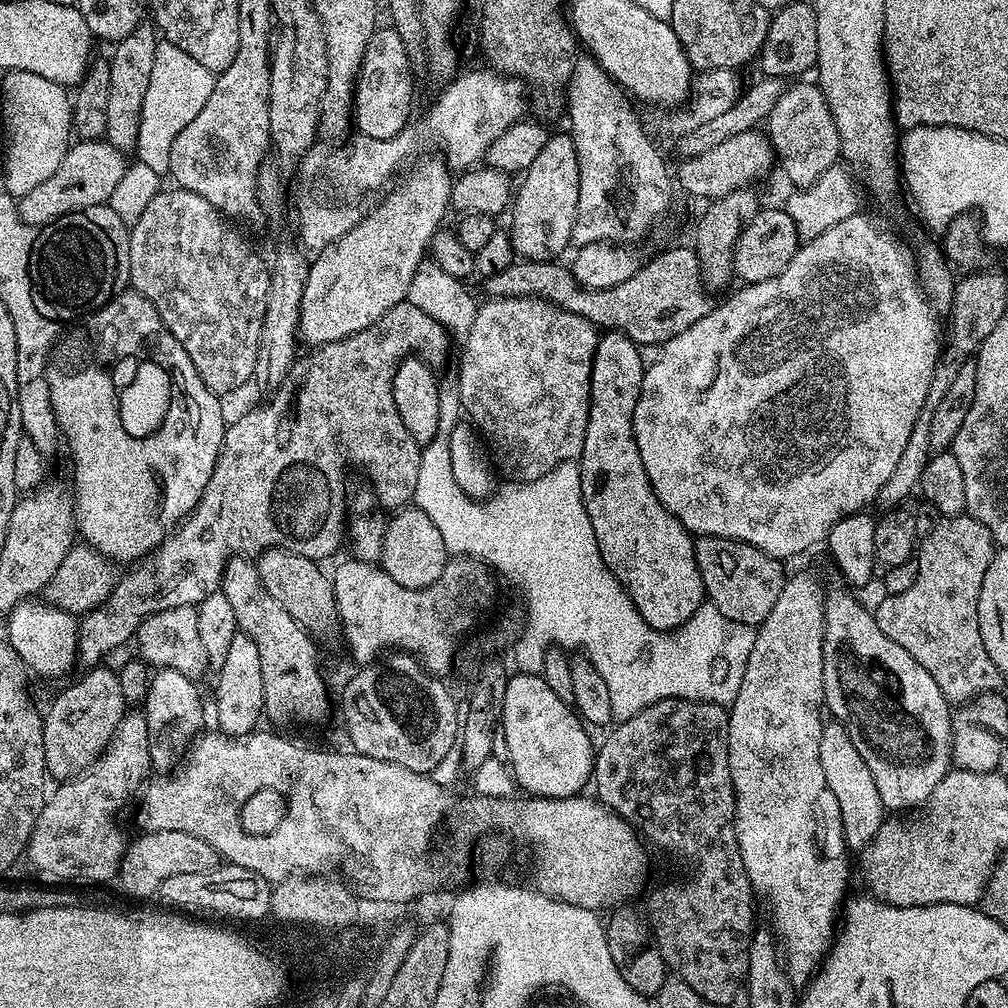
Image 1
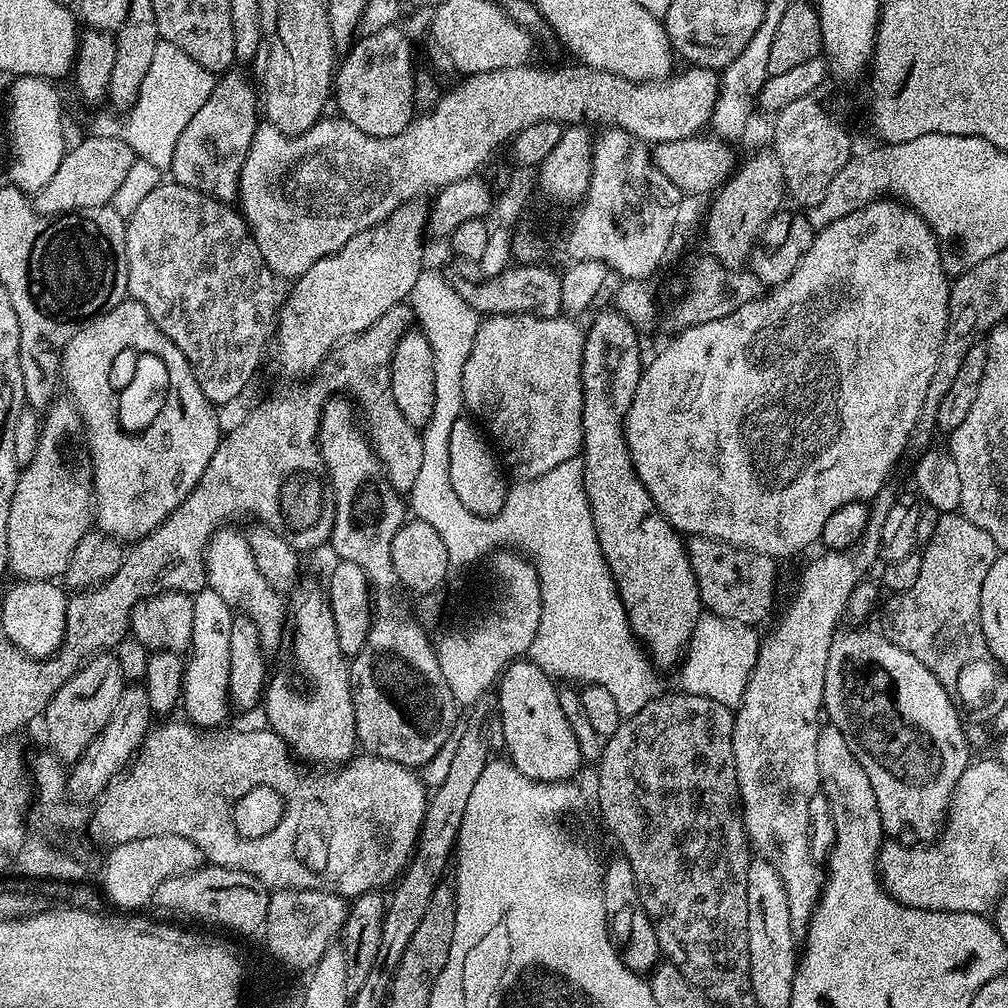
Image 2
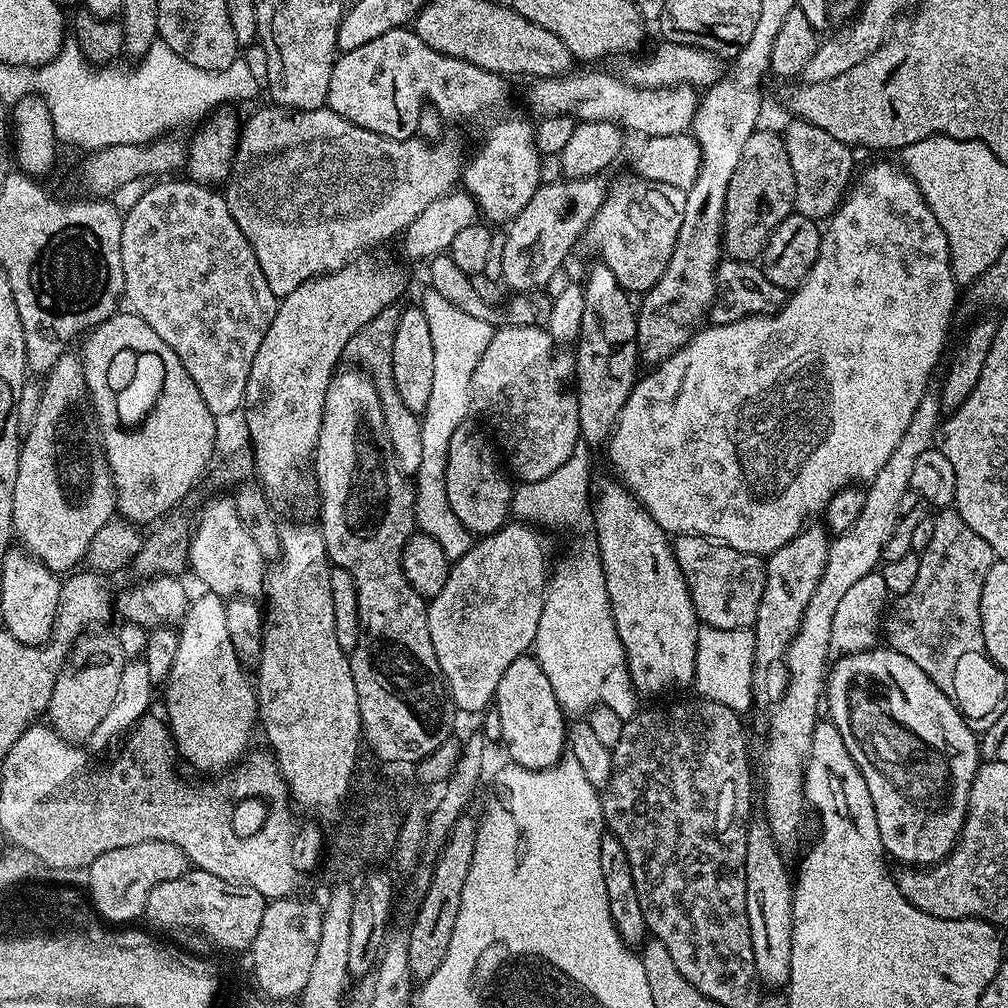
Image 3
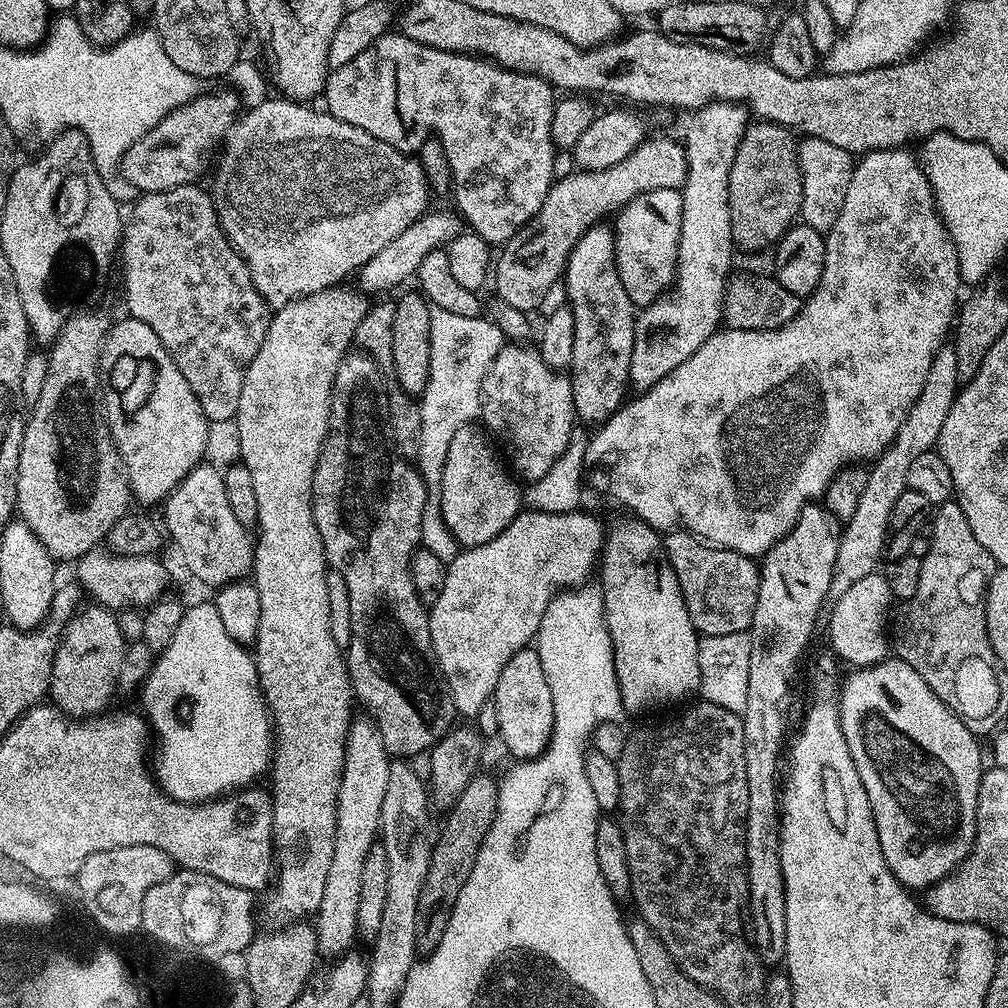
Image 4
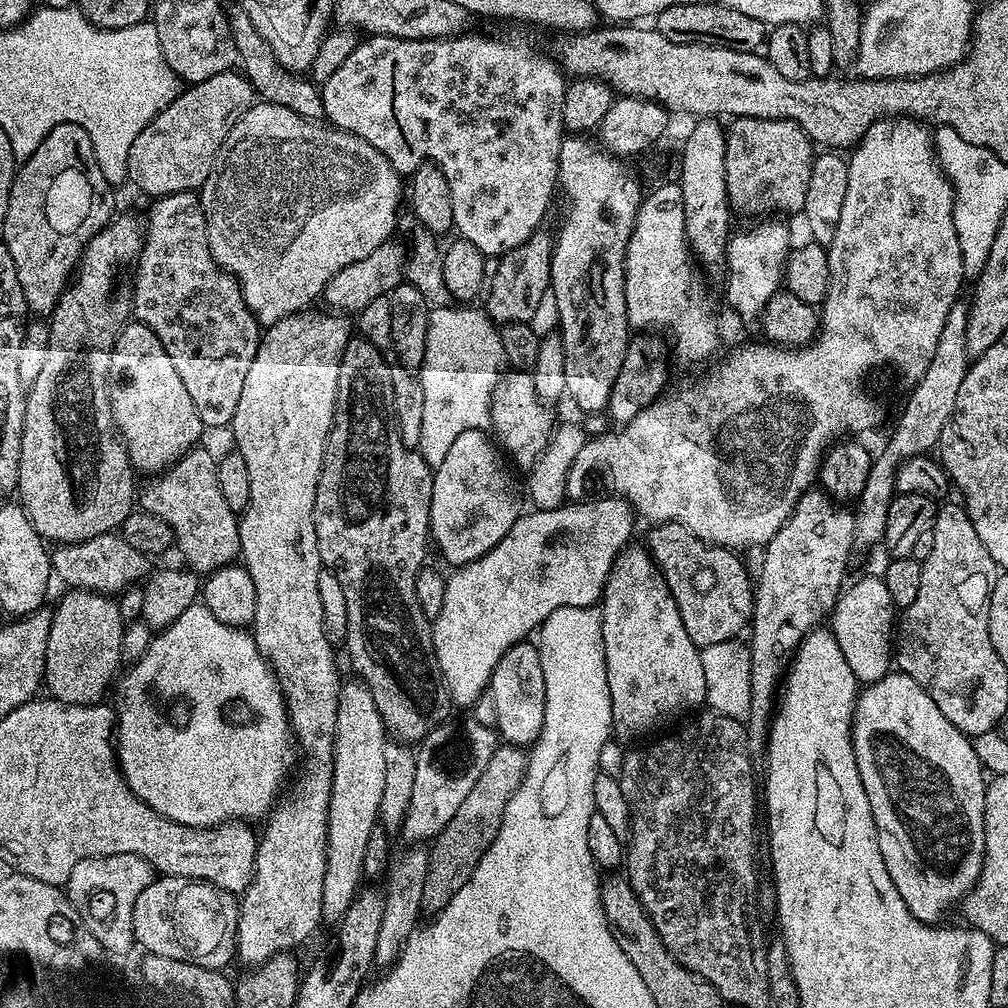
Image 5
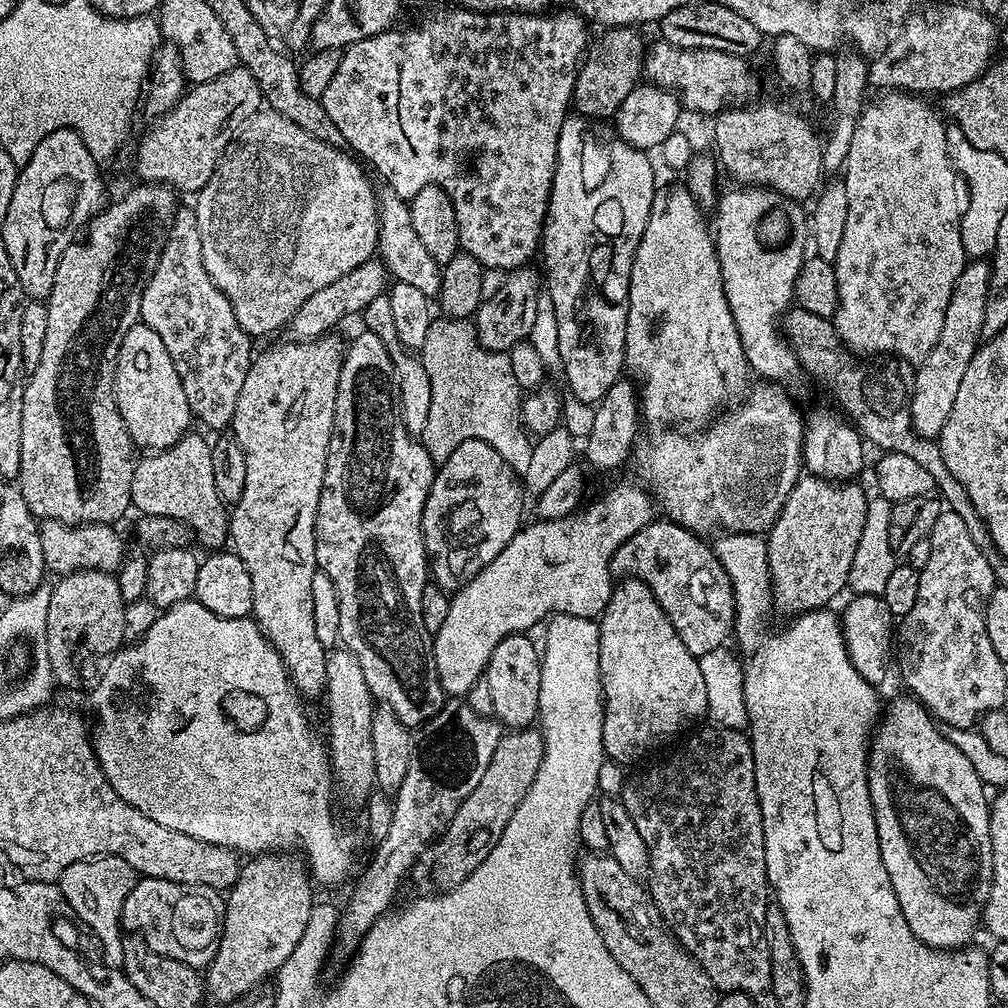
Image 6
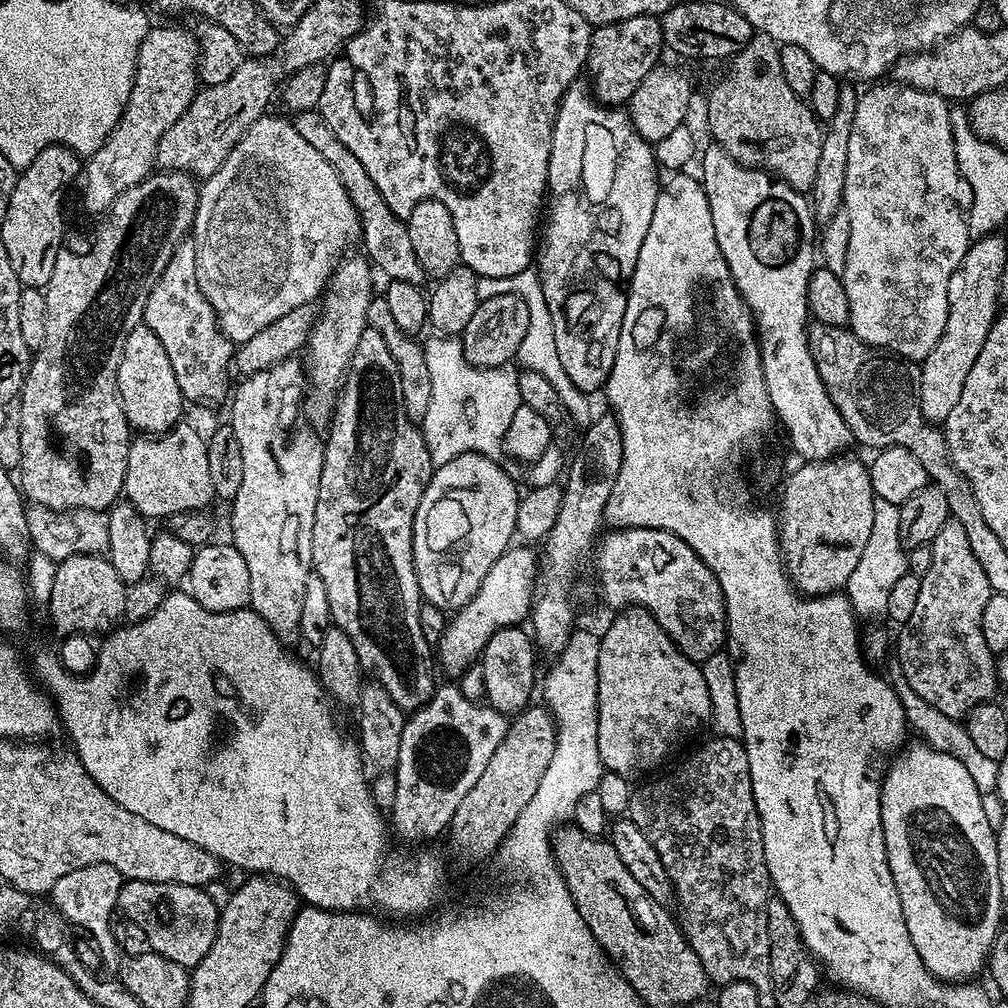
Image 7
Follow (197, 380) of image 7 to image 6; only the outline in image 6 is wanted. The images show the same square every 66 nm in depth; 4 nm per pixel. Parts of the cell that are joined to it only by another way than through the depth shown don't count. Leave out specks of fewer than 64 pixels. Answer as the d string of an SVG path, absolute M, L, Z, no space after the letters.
M181 207L177 211L158 258L158 266L154 266L154 274L144 281L140 320L150 326L158 338L162 338L166 354L170 354L170 362L174 362L174 370L178 370L182 390L186 390L186 402L190 402L193 417L197 421L205 420L208 424L231 425L234 406L238 406L238 394L242 394L242 382L246 382L246 374L254 359L254 340L242 330L238 318L234 318L234 310L226 294L214 286L210 274L206 274L206 266L202 266L202 242L196 213L191 207Z

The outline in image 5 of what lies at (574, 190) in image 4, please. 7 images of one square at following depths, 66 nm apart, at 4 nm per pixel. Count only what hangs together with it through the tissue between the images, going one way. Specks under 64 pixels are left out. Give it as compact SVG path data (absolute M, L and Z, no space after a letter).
M537 230L522 246L510 250L505 256L495 261L496 273L491 273L490 283L486 288L488 319L497 325L527 324L534 318L534 310L538 310L538 302L542 302L542 294L550 290L552 283L552 250L554 236L550 231Z

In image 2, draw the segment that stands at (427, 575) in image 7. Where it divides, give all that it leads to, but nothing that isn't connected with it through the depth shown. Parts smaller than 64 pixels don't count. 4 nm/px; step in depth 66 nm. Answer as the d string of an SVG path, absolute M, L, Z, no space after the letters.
M456 419L450 429L450 482L462 507L479 516L491 518L502 510L506 493L505 473L498 467L497 453L488 452L490 441L487 435L482 434L481 425L475 419L464 419Z

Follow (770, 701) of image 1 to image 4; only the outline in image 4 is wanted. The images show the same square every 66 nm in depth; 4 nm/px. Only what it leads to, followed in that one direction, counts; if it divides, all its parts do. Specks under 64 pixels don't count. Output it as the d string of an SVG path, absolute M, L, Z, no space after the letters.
M950 346L939 348L934 354L934 362L930 362L930 374L926 374L922 394L918 394L914 406L910 406L910 414L906 414L906 422L898 426L898 434L890 442L890 446L881 456L876 457L868 468L866 490L840 534L838 562L834 562L834 578L830 582L829 597L841 596L854 582L861 581L881 567L890 535L888 527L894 514L894 506L898 498L902 498L902 494L908 491L910 466L920 455L936 448L938 434L942 434L942 422L946 422L946 414L950 414L950 406L956 400L961 384L958 358L954 356L954 350Z

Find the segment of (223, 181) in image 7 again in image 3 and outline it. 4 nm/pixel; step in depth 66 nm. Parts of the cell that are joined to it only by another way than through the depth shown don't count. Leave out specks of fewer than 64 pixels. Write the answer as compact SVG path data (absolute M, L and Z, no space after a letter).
M267 106L260 108L247 121L243 121L240 129L240 141L236 144L236 156L232 160L232 173L228 176L222 188L222 195L234 222L238 224L238 230L246 234L250 246L254 246L254 254L258 258L258 266L262 266L262 274L266 274L266 282L270 282L270 290L277 298L283 298L290 294L302 282L313 280L316 276L323 276L325 272L337 272L349 262L357 259L367 248L388 240L391 236L399 237L404 229L434 202L434 198L442 198L448 192L457 187L462 176L462 156L455 152L447 142L428 143L424 139L413 138L411 140L395 140L374 134L346 118L342 118L331 108L325 106L316 108L312 112L298 112L281 108L279 106Z

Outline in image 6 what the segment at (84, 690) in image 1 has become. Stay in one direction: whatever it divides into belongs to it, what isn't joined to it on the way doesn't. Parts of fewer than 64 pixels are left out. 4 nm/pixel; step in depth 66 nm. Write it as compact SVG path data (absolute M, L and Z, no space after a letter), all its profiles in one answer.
M80 568L59 577L52 584L50 611L46 613L46 642L52 678L57 685L72 684L76 680L76 668L72 659L80 647L93 648L96 652L111 654L125 643L124 599L115 575L100 572L97 568Z

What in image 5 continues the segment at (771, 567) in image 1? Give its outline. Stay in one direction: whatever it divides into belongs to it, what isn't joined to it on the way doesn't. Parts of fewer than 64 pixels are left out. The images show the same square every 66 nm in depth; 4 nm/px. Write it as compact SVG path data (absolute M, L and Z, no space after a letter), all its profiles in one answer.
M657 524L651 529L653 532L649 534L646 547L652 554L652 561L655 562L657 568L660 569L664 576L666 586L670 590L670 594L674 598L674 602L678 606L678 614L682 614L682 626L686 626L686 634L690 634L690 642L694 642L697 649L705 648L706 646L714 646L718 642L726 642L727 640L737 639L741 634L740 631L749 627L752 619L752 602L754 599L754 580L744 569L744 564L739 560L737 553L731 548L719 548L717 544L707 544L705 540L699 540L694 534L690 534L690 530L686 530L686 526L681 524Z

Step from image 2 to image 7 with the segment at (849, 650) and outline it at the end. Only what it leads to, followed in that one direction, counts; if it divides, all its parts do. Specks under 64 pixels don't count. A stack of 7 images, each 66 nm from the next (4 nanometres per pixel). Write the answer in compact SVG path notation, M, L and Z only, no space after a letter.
M917 742L918 744L909 743L907 747L896 753L892 757L890 763L887 765L884 773L884 781L880 784L880 805L882 806L882 834L884 835L884 841L886 842L886 858L890 862L890 874L894 878L894 886L898 890L898 898L902 902L902 918L906 918L906 930L910 930L910 942L914 942L914 950L918 950L918 958L922 958L924 963L933 976L941 982L968 982L979 972L983 973L986 968L986 961L988 958L988 951L992 948L993 942L996 940L996 933L1000 931L1002 927L1002 921L1000 921L1000 911L1002 911L1002 905L1000 902L1000 879L998 878L998 846L996 845L996 828L994 827L994 820L988 817L988 812L984 809L985 797L980 792L978 786L974 784L974 779L971 778L970 773L966 770L966 766L959 760L952 757L949 753L940 753L938 750L931 747L931 745L925 742Z

